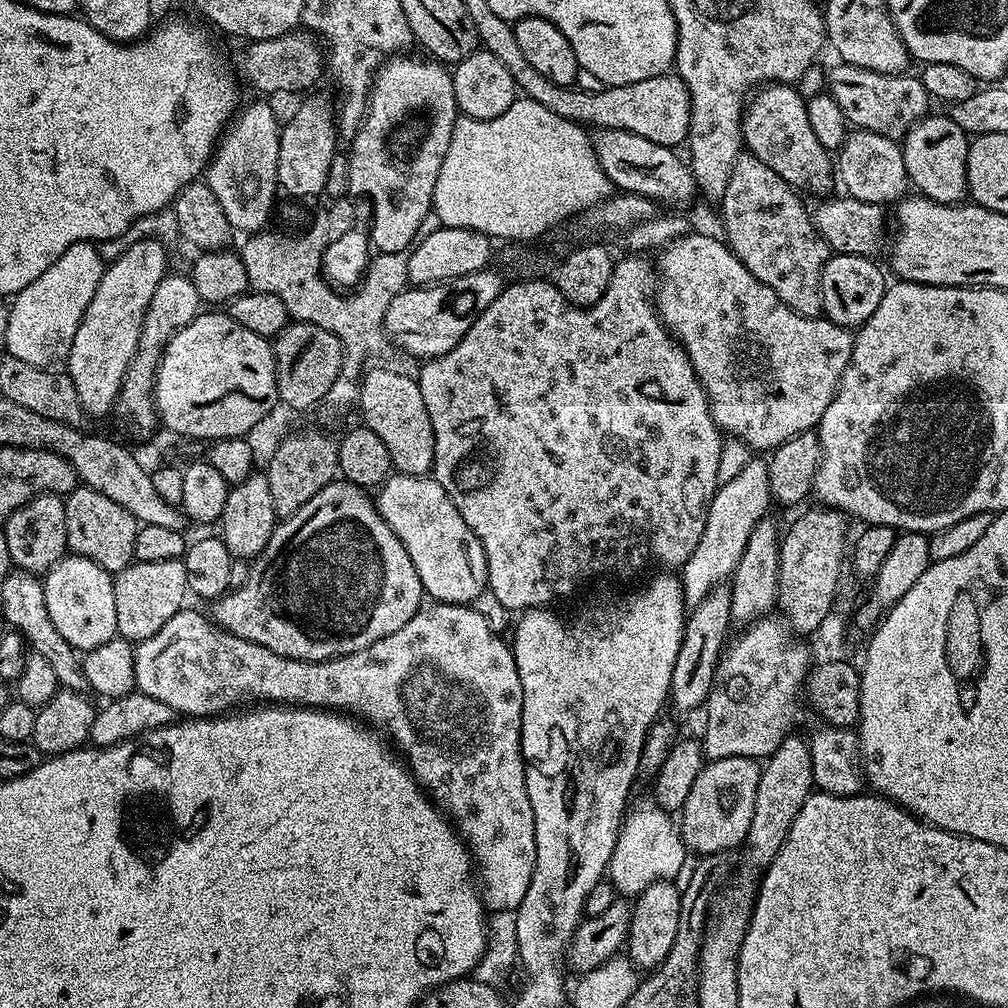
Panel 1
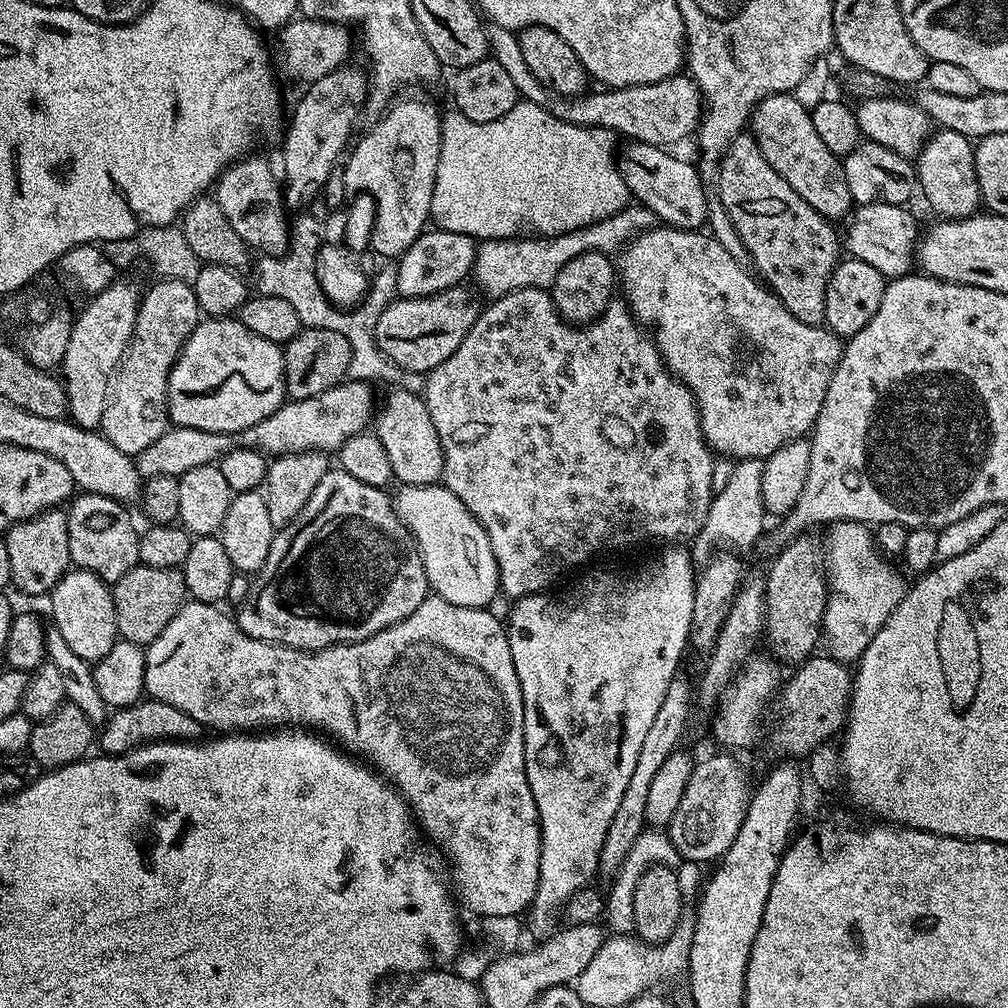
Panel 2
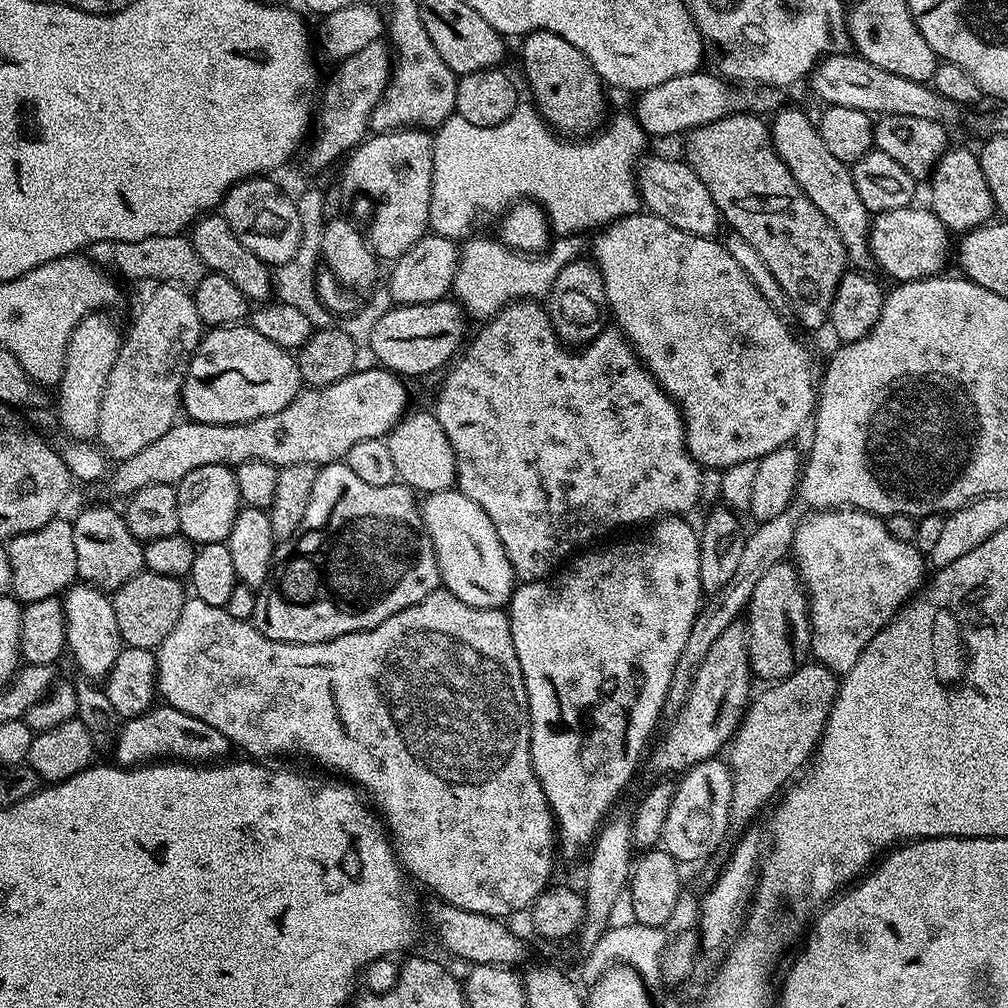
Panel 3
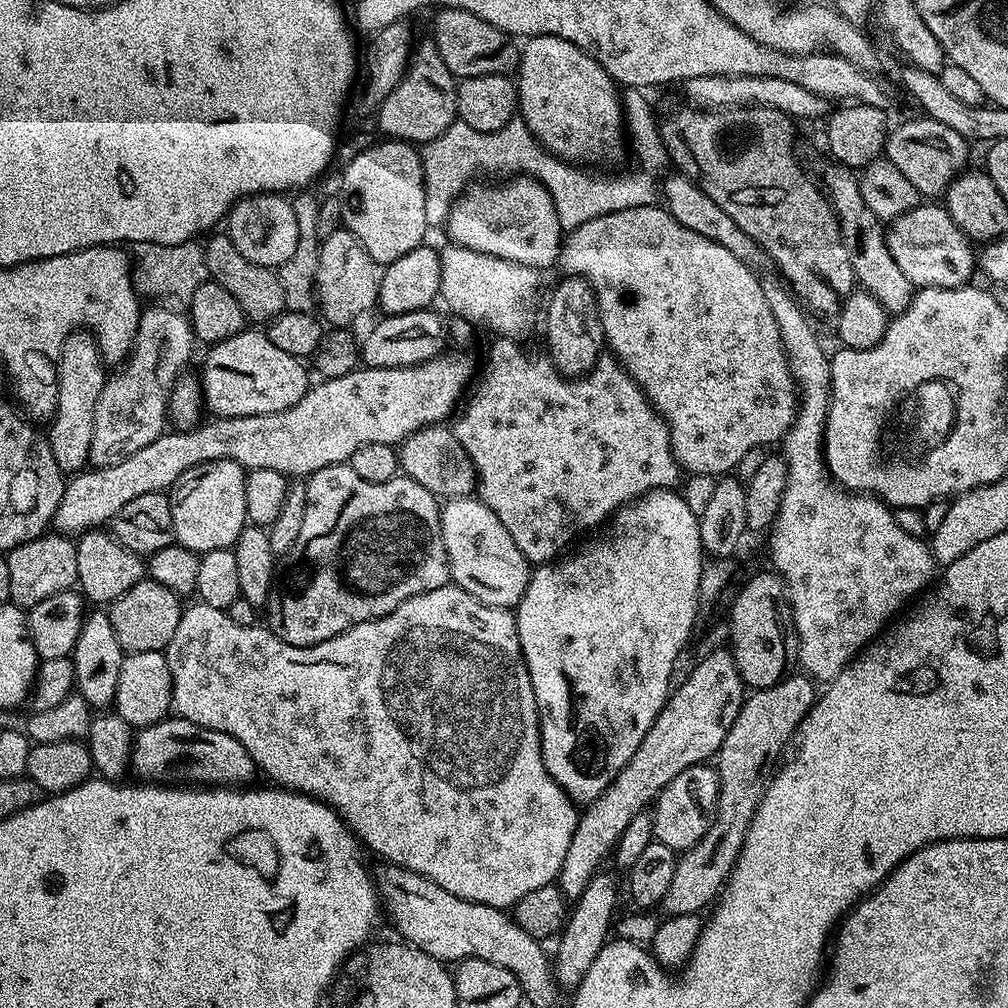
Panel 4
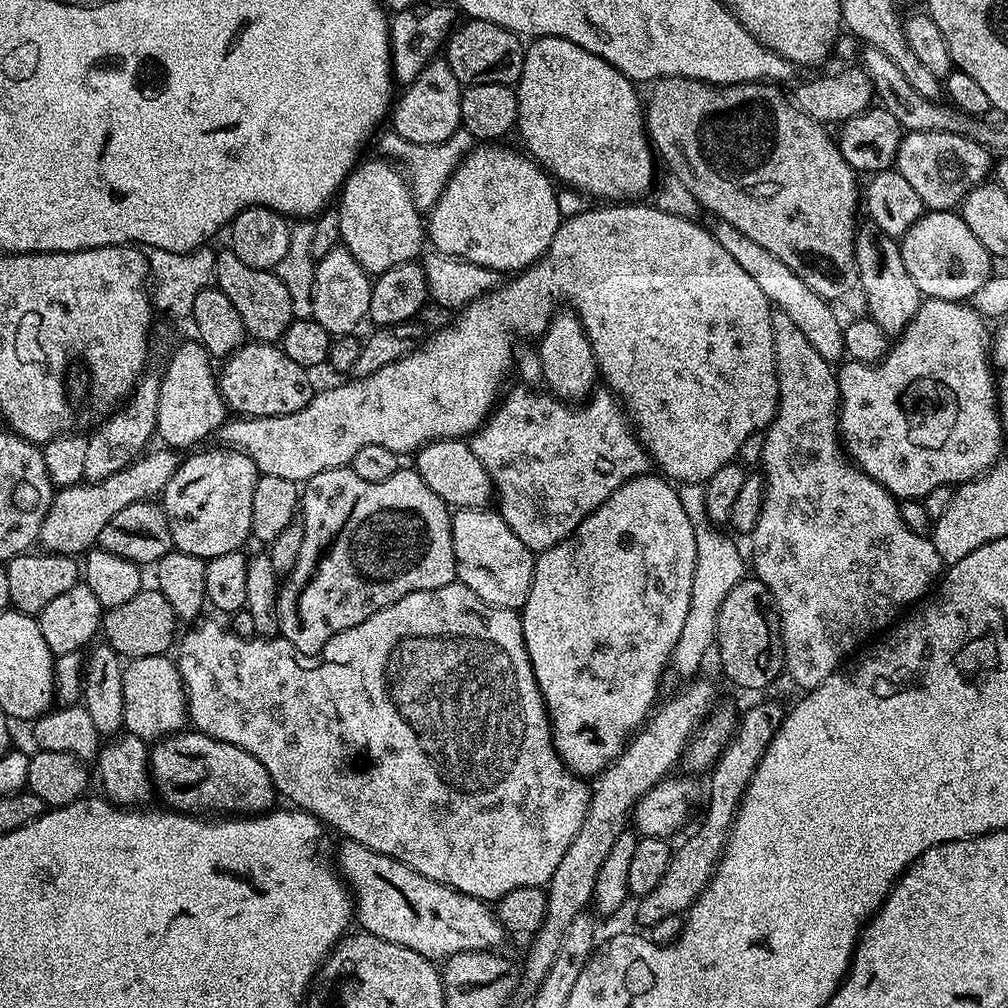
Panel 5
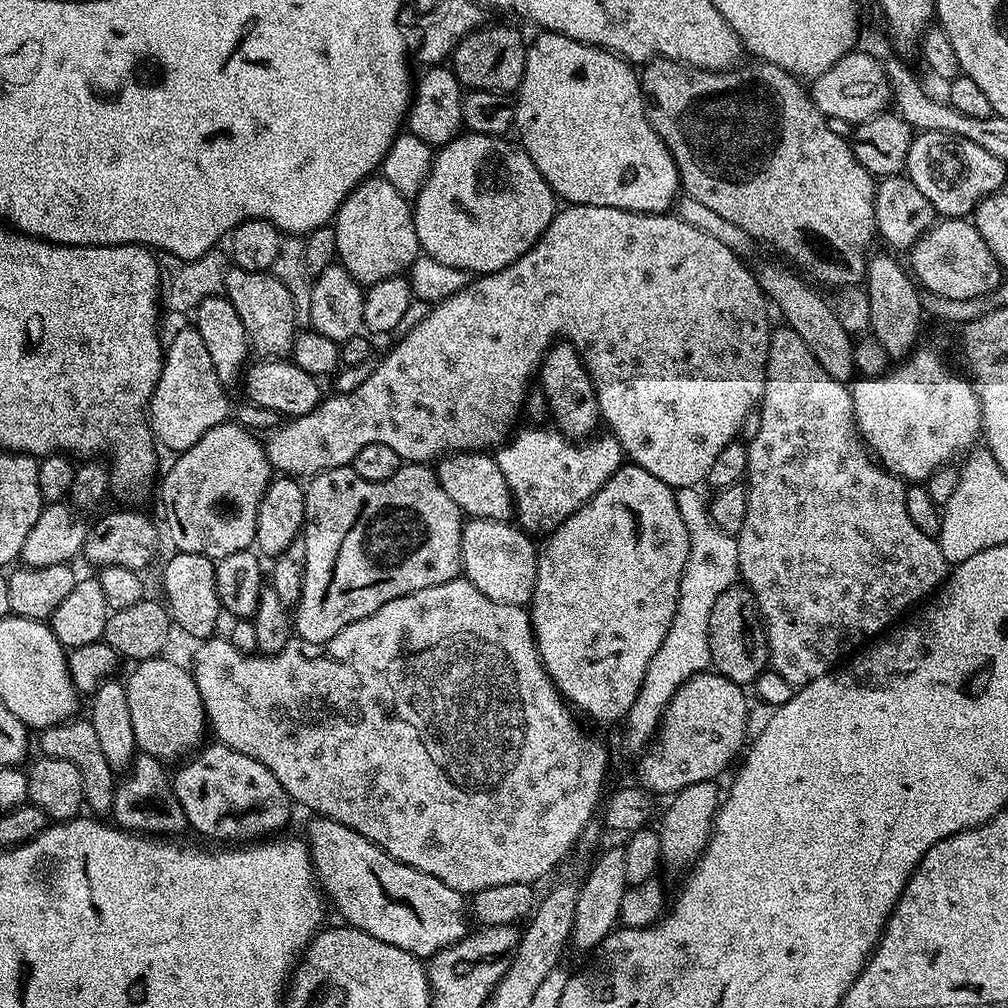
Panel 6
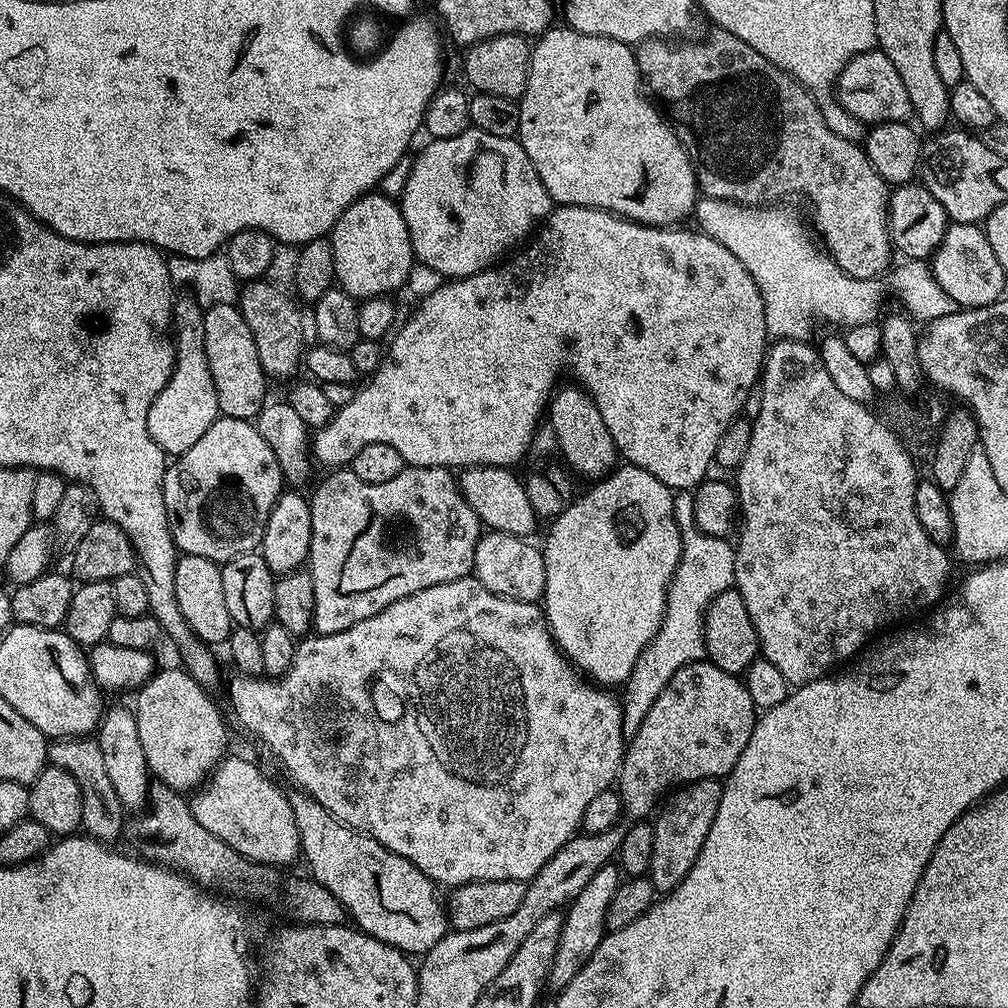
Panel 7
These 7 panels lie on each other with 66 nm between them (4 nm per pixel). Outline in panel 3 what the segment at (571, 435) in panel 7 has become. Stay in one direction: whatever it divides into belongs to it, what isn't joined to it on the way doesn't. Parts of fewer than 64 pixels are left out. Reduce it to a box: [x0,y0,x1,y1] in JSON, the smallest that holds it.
[546,258,608,346]

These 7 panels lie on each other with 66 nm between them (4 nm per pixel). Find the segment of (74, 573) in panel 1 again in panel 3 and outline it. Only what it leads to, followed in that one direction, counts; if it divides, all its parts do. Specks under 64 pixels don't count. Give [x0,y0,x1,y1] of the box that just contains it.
[63,582,122,682]

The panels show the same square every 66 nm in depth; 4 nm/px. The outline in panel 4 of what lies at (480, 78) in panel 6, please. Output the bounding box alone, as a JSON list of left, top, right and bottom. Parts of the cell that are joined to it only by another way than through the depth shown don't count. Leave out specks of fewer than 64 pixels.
[430,7,521,78]

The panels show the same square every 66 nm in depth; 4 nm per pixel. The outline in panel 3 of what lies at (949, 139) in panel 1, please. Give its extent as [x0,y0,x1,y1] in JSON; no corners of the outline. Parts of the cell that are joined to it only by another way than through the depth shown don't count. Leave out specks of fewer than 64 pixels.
[930,147,997,234]

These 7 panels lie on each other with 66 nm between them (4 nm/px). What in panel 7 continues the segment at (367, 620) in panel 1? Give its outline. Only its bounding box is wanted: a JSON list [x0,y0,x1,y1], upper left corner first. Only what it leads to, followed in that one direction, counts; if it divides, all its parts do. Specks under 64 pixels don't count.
[307,466,482,635]

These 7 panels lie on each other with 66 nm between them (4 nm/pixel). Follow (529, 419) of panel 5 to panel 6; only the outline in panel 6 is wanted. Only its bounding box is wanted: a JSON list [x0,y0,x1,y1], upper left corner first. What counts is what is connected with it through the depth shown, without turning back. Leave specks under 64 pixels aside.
[494,426,626,534]

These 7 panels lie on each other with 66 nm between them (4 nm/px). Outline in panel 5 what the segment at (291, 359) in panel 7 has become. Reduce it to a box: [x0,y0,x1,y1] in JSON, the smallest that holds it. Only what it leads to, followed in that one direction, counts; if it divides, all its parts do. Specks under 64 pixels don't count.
[215,248,293,343]

